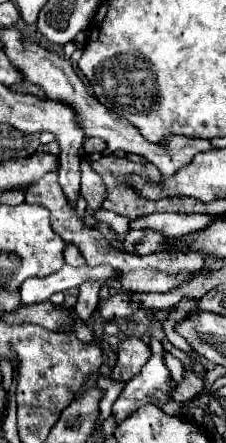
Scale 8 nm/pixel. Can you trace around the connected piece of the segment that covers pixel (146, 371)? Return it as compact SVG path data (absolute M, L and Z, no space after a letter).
M151 336L151 358L141 368L139 374L135 374L127 386L123 388L121 396L113 404L113 416L119 422L123 422L129 414L133 414L137 408L145 404L169 404L171 402L171 372L165 366L163 358L163 346L157 338Z

